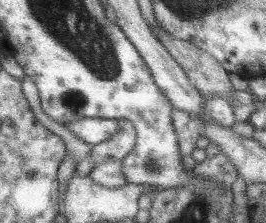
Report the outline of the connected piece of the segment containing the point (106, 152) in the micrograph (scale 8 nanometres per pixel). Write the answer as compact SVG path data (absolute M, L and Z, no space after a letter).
M126 118L120 119L120 125L114 138L91 147L90 158L93 166L110 159L122 160L136 147L138 134L134 123Z

